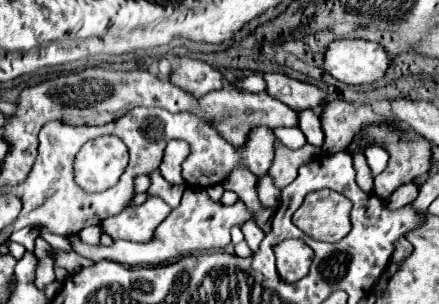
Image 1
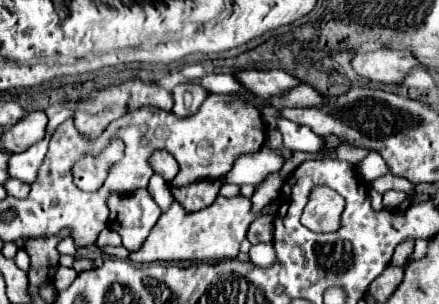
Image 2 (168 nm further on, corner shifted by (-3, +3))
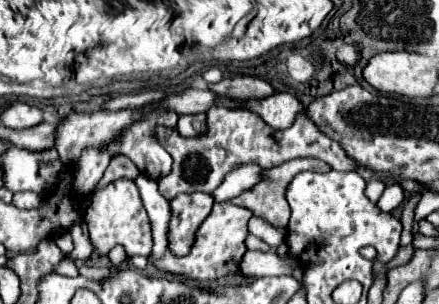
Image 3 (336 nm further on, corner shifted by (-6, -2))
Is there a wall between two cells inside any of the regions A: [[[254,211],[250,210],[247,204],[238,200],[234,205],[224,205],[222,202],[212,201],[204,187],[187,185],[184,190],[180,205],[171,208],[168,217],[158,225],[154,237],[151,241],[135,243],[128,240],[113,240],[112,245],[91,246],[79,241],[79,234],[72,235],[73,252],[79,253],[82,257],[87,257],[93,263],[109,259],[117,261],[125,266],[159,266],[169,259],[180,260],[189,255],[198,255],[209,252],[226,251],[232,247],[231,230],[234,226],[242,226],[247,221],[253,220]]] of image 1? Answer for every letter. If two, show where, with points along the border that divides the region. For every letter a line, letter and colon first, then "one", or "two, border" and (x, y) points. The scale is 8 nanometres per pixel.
A: one

